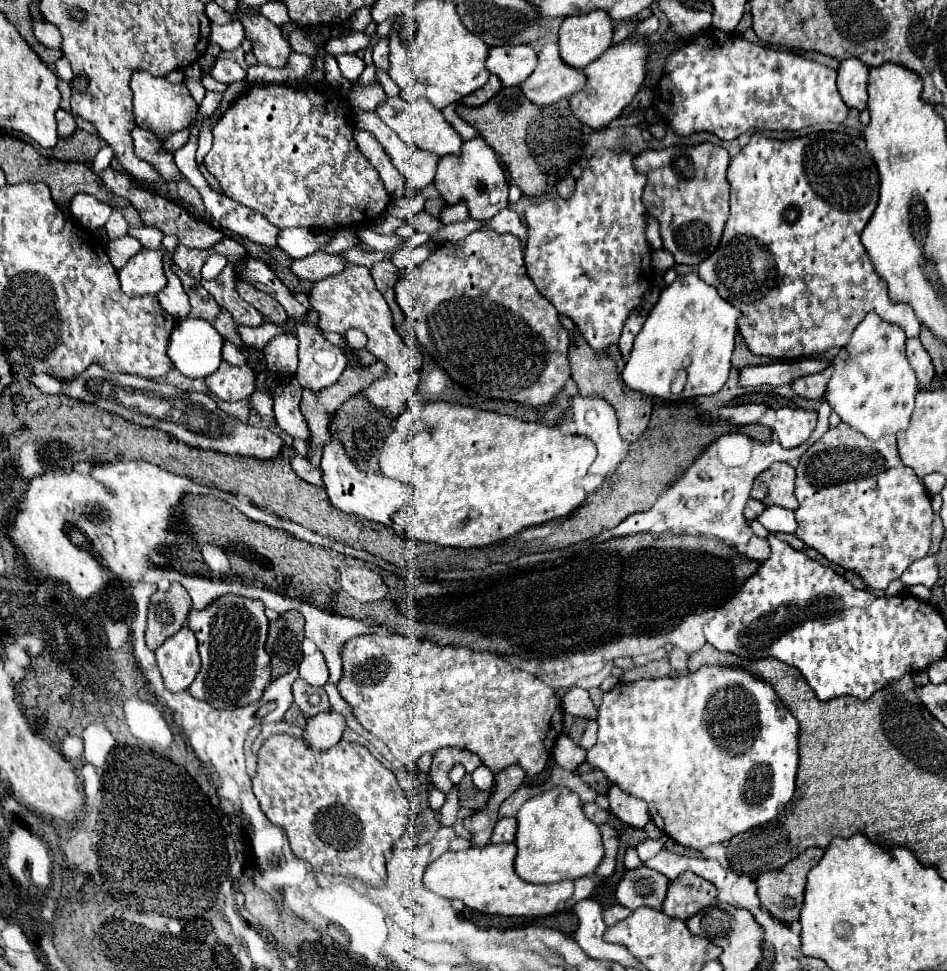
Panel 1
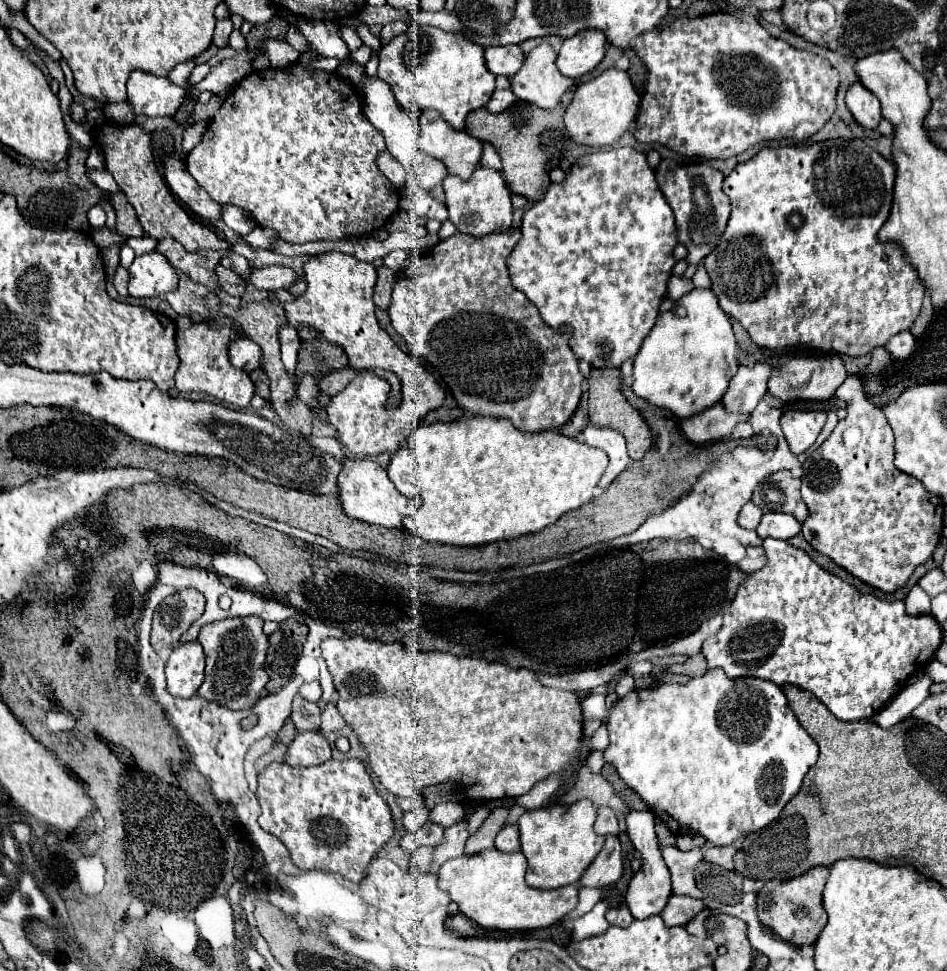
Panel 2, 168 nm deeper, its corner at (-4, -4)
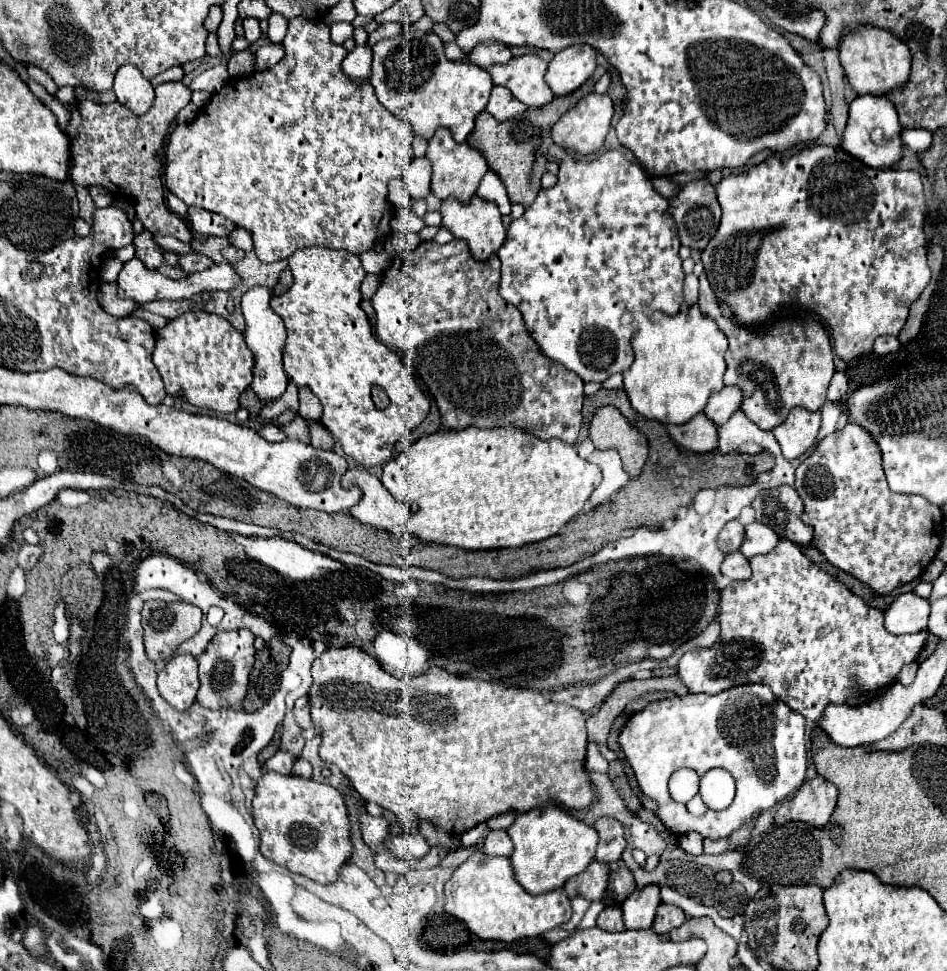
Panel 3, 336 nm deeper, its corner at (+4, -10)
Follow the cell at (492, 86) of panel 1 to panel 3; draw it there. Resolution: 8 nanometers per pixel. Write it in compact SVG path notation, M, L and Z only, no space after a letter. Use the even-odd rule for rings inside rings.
M493 87L493 91L491 91L491 99L489 99L489 103L487 103L487 111L497 119L497 121L507 121L507 119L511 119L511 117L515 117L515 115L521 115L521 113L525 113L527 111L527 107L521 103L521 101L517 101L513 95L511 95L511 91L507 91L505 87Z

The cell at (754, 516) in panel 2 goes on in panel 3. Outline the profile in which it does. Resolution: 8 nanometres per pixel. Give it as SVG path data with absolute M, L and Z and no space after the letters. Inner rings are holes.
M731 521L727 523L719 537L717 537L717 547L723 551L723 553L733 553L733 551L739 551L741 543L743 543L743 531L745 527L739 523L739 521Z

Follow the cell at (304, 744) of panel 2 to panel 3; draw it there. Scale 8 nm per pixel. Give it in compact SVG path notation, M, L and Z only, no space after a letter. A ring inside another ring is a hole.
M277 751L271 759L265 761L265 767L267 767L267 771L275 771L275 773L287 775L287 773L291 773L293 763L295 763L295 759L291 759L291 755L287 755L285 751Z

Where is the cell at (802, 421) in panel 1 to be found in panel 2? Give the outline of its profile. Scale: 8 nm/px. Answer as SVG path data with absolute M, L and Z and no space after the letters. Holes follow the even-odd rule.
M785 411L781 415L781 429L789 449L799 455L807 451L825 425L827 413L823 411Z

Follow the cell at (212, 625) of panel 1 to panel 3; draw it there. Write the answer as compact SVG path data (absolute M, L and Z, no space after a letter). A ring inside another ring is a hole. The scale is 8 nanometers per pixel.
M235 629L235 631L219 631L217 637L209 643L207 651L199 659L199 693L197 703L209 709L229 709L239 707L247 693L249 683L249 671L255 661L255 637L247 629Z

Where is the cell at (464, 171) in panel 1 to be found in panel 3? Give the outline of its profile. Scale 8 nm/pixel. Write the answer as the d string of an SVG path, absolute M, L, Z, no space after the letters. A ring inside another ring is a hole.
M479 197L471 199L471 203L467 207L463 207L461 203L455 203L455 199L445 199L441 203L441 217L443 217L443 227L449 229L457 239L463 239L469 245L469 251L477 261L483 261L483 259L489 259L491 255L495 255L507 239L507 231L501 223L501 213L499 213L497 205L483 201Z

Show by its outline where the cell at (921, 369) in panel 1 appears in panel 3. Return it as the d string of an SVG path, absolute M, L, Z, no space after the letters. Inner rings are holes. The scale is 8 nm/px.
M893 335L877 337L877 339L875 339L875 343L873 343L873 351L875 351L877 355L893 353L893 351L897 351L899 347L901 347L901 343L899 343L899 339L897 339L897 337L893 337Z

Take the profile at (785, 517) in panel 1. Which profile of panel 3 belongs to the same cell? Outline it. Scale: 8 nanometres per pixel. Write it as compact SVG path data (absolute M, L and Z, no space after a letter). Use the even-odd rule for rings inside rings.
M755 521L745 527L745 541L741 545L741 553L747 559L751 559L755 555L769 553L777 545L777 541L779 541L779 537L775 535L775 531L771 531L771 527Z

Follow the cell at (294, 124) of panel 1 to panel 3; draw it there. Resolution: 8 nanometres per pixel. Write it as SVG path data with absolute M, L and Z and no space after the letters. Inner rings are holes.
M303 17L289 19L287 35L283 39L285 57L271 69L257 71L253 75L229 79L221 91L213 93L213 99L197 111L197 117L189 123L179 123L171 135L165 139L165 187L169 193L179 197L187 207L199 207L211 213L219 213L231 219L237 227L243 227L251 233L253 249L263 263L273 263L279 259L289 259L297 249L323 245L329 249L345 249L353 255L361 255L363 251L371 251L375 243L383 241L391 235L389 221L393 217L393 207L387 201L387 183L393 177L403 175L405 165L415 159L413 153L413 137L415 133L405 123L399 123L391 111L387 111L375 97L373 87L363 81L355 83L341 71L341 61L347 57L347 49L331 41L329 27L323 21L307 21Z

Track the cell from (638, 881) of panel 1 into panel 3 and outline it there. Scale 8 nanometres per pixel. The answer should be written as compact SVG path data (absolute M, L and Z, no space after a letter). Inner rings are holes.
M647 885L643 889L635 889L625 901L623 901L623 921L625 929L649 929L653 925L655 911L659 907L659 887Z

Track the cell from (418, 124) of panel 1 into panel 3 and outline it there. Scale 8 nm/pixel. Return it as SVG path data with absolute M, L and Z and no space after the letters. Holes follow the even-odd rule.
M439 129L437 135L433 135L433 139L429 139L427 159L431 159L431 163L433 163L431 191L441 201L453 195L459 203L467 205L475 197L477 187L479 187L483 175L489 171L487 161L483 159L483 155L477 149L469 147L467 143L457 143L447 129Z

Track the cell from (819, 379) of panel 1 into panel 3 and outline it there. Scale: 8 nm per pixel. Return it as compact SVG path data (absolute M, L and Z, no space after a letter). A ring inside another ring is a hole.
M699 275L699 309L703 315L717 321L719 329L729 337L729 349L725 353L727 371L725 385L737 385L743 391L741 411L765 431L781 425L793 407L805 407L817 411L827 401L827 387L835 373L831 335L825 325L815 317L785 317L763 329L751 329L741 323L733 323L719 309L717 295L707 281L707 275Z

